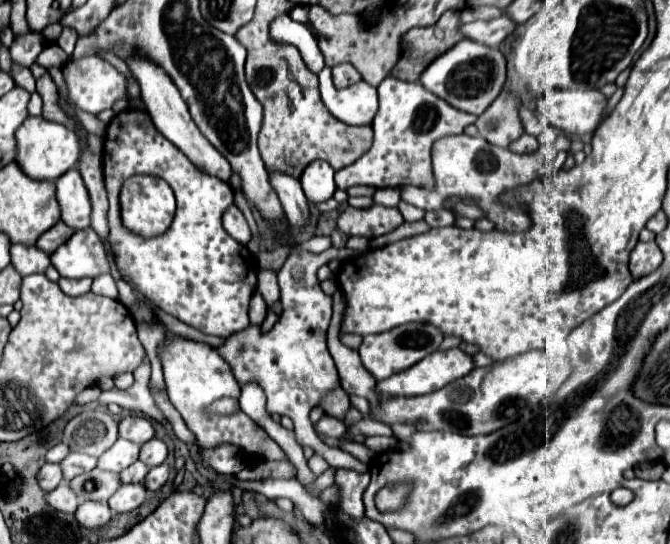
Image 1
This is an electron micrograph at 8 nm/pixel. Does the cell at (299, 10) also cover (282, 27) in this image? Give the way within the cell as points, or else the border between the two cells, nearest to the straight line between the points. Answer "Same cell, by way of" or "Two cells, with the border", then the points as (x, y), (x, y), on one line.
Two cells, with the border (289, 15), (293, 21), (303, 23), (317, 39)

